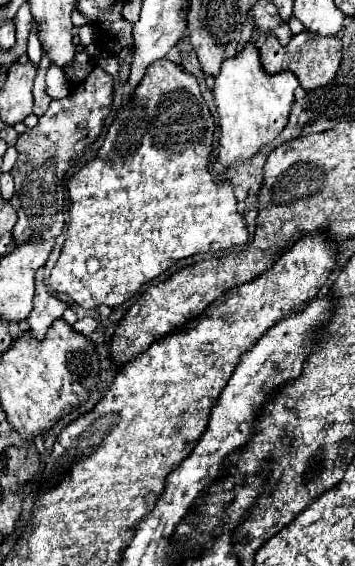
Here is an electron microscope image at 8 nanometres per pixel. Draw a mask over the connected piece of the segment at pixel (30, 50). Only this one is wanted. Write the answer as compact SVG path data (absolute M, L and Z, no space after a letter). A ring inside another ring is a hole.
M33 21L33 27L31 27L29 39L27 39L27 55L29 55L29 59L31 59L33 65L39 65L39 59L41 59L41 43L37 39L37 21Z

